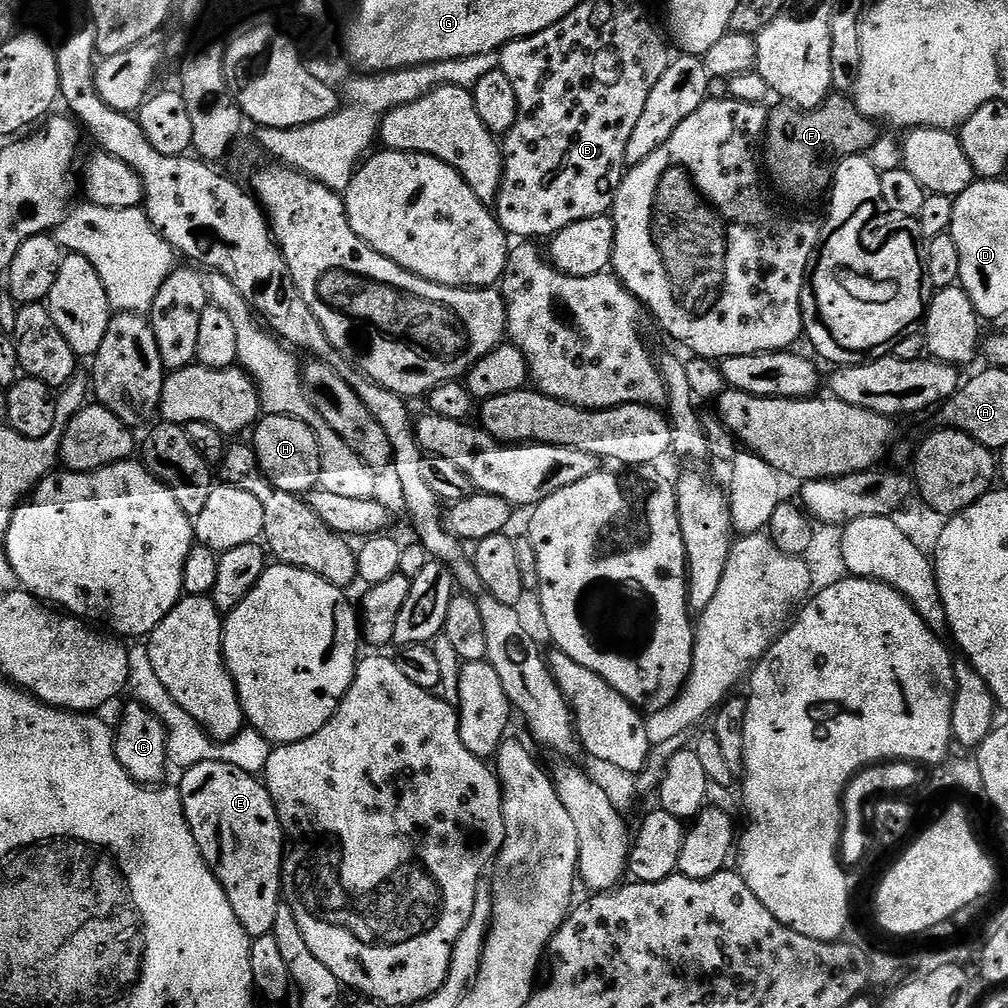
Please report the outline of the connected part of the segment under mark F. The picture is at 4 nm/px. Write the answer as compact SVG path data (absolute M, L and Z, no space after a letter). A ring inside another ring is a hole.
M832 94L829 95L827 100L823 100L822 103L817 106L817 108L810 108L810 109L802 109L797 108L787 102L780 102L777 103L777 108L774 107L768 113L768 130L766 133L766 143L763 145L762 148L762 160L763 163L766 165L766 172L772 175L772 180L776 183L776 188L778 191L781 192L784 196L789 196L792 200L797 200L800 204L812 204L815 202L816 199L819 198L820 195L827 193L829 189L832 187L832 181L834 179L834 166L839 164L841 160L847 158L847 156L863 156L876 143L875 139L868 138L866 136L862 136L862 126L866 126L871 124L872 120L869 116L864 116L858 110L858 106L856 105L855 99L849 98L847 95L844 94Z

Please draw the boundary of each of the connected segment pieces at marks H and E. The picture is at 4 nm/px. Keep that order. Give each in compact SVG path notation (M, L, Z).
M264 416L255 425L256 437L250 444L255 449L260 468L273 486L297 494L307 494L320 483L320 447L316 435L301 420L289 416Z
M207 760L185 768L181 776L184 777L178 781L178 787L182 806L186 822L194 834L194 842L198 842L198 850L202 850L205 862L214 866L222 890L226 890L226 898L249 936L269 935L274 918L278 918L278 910L282 907L286 837L267 788L253 773L217 760Z

